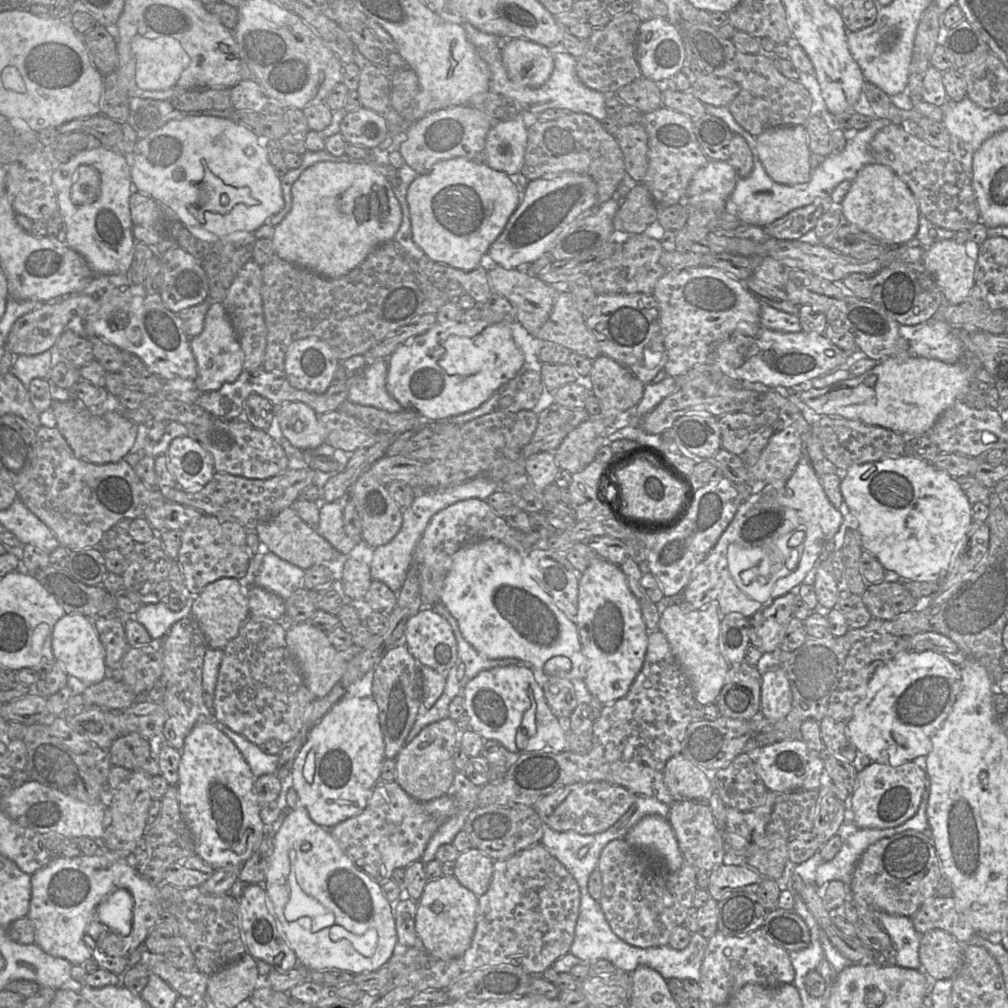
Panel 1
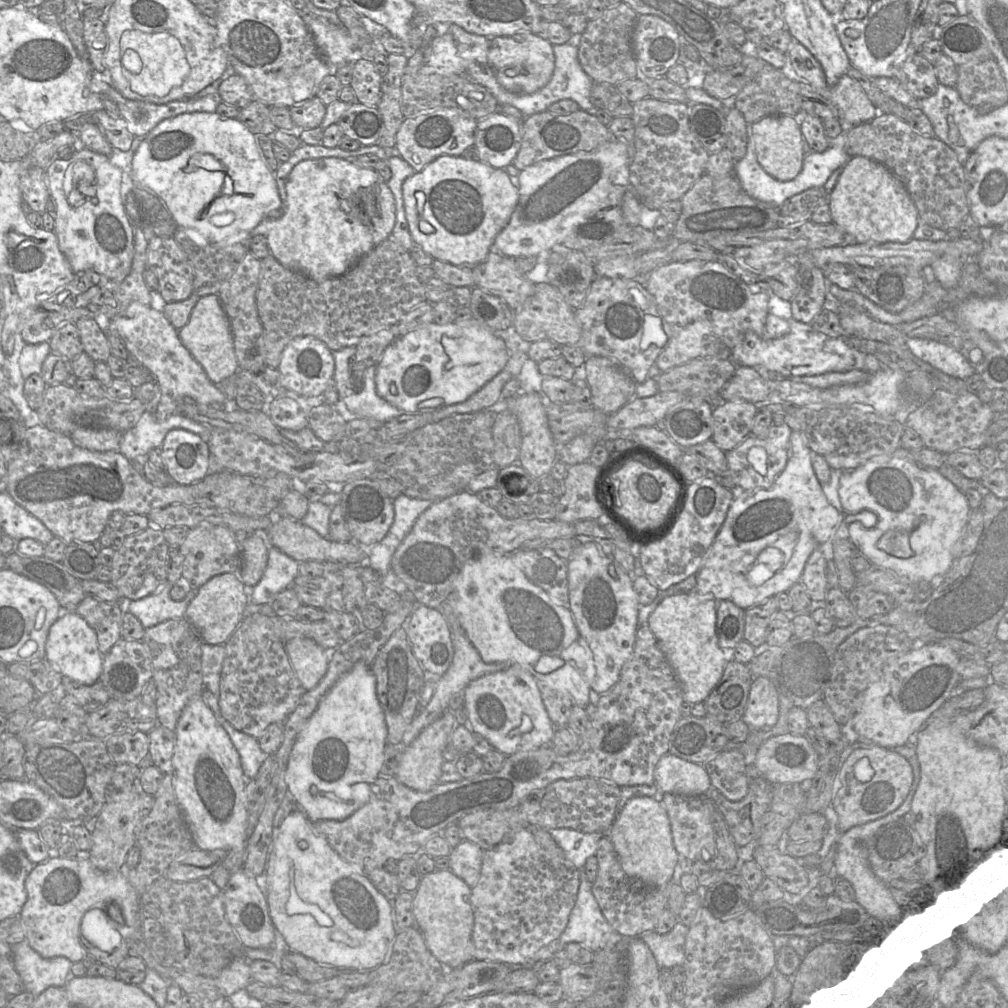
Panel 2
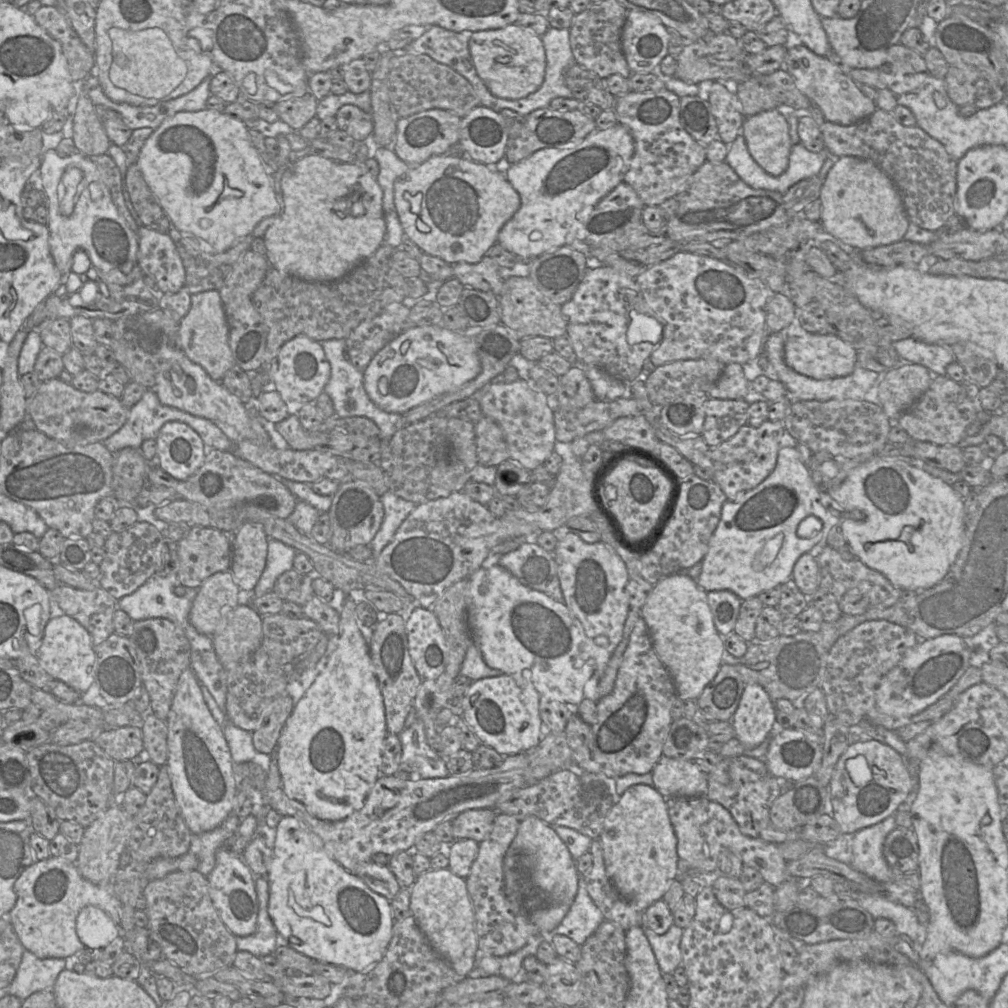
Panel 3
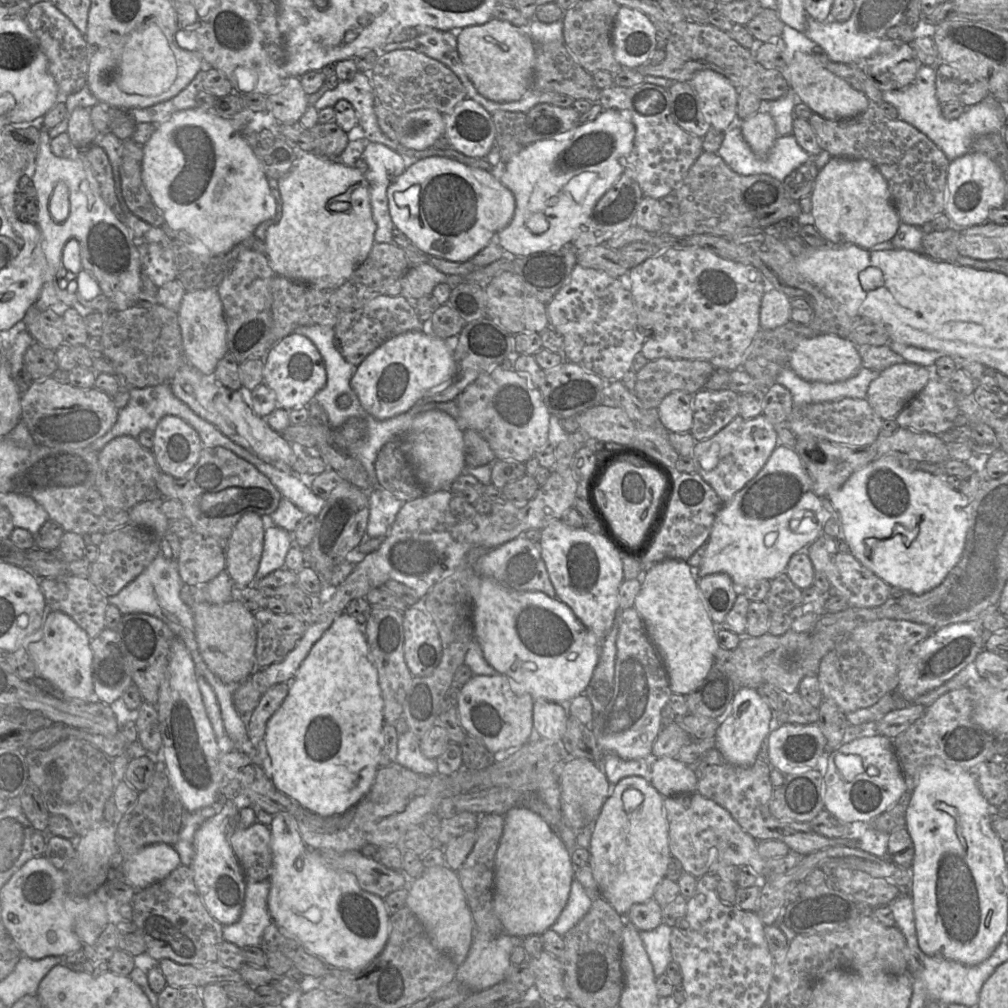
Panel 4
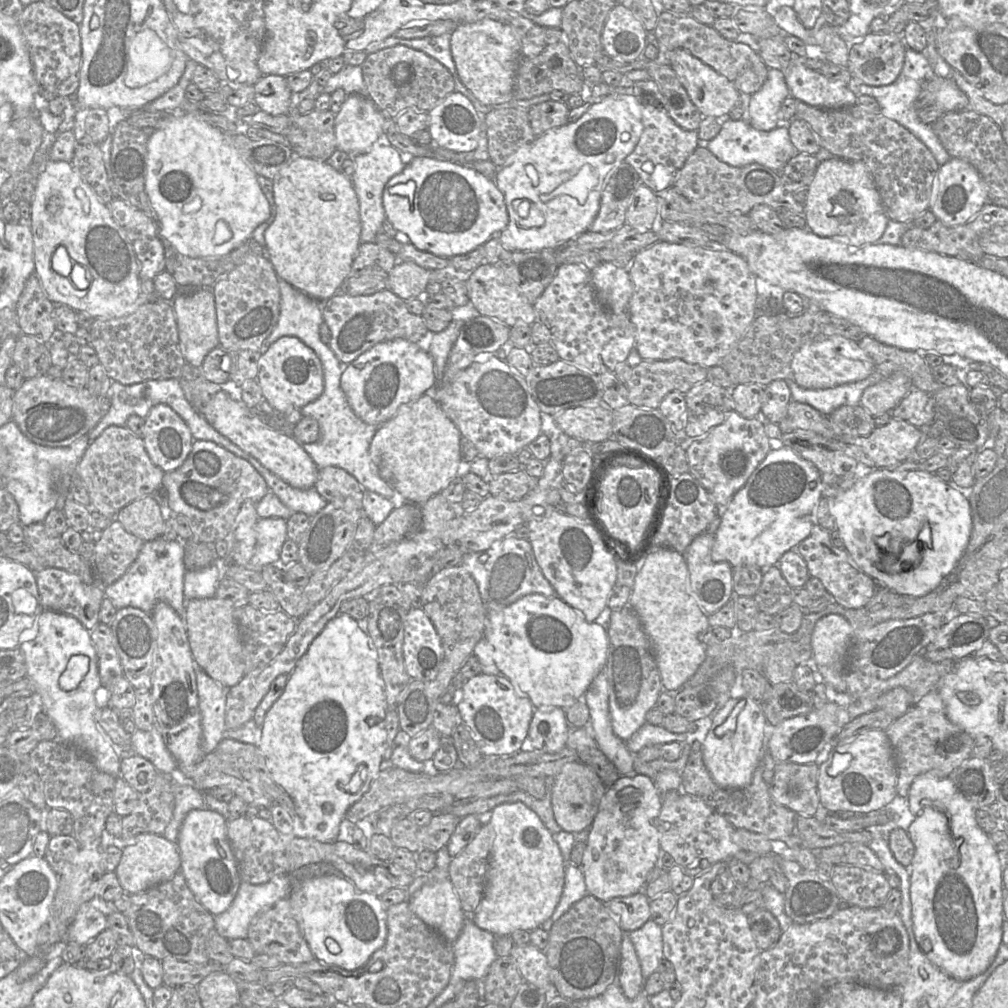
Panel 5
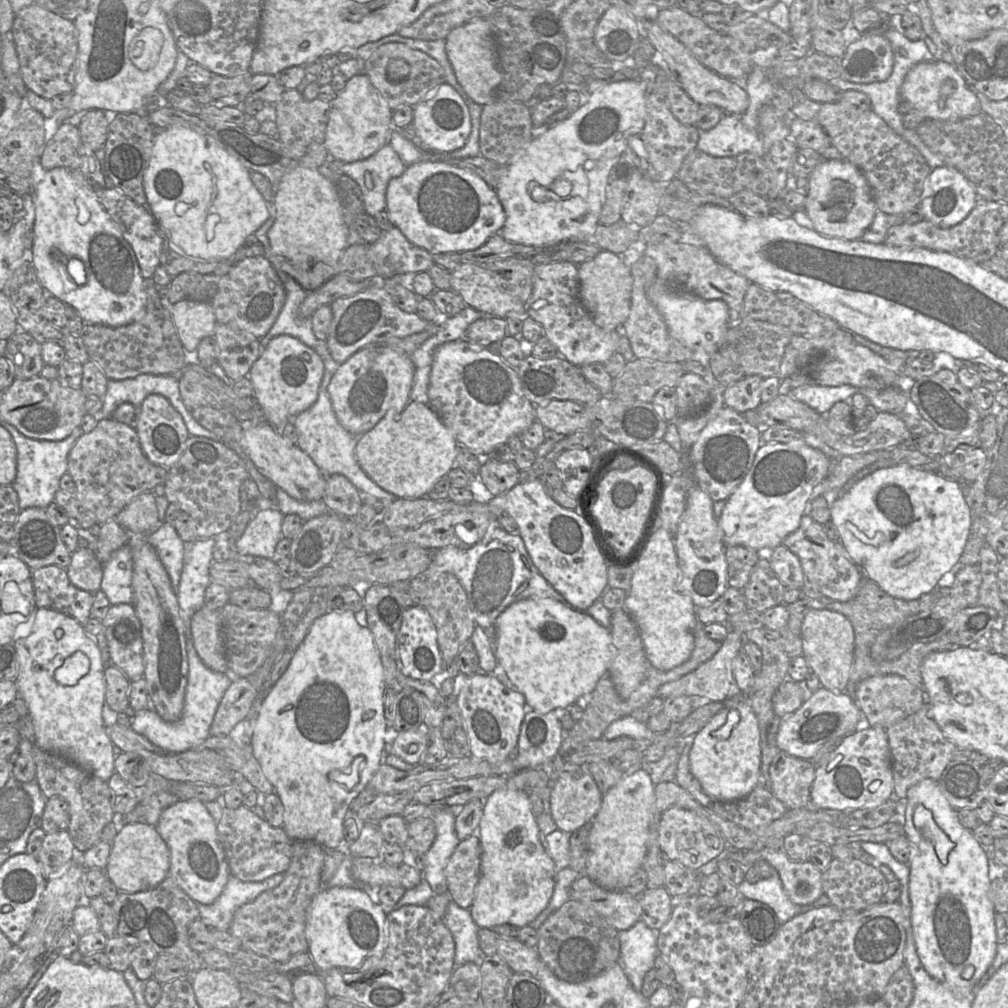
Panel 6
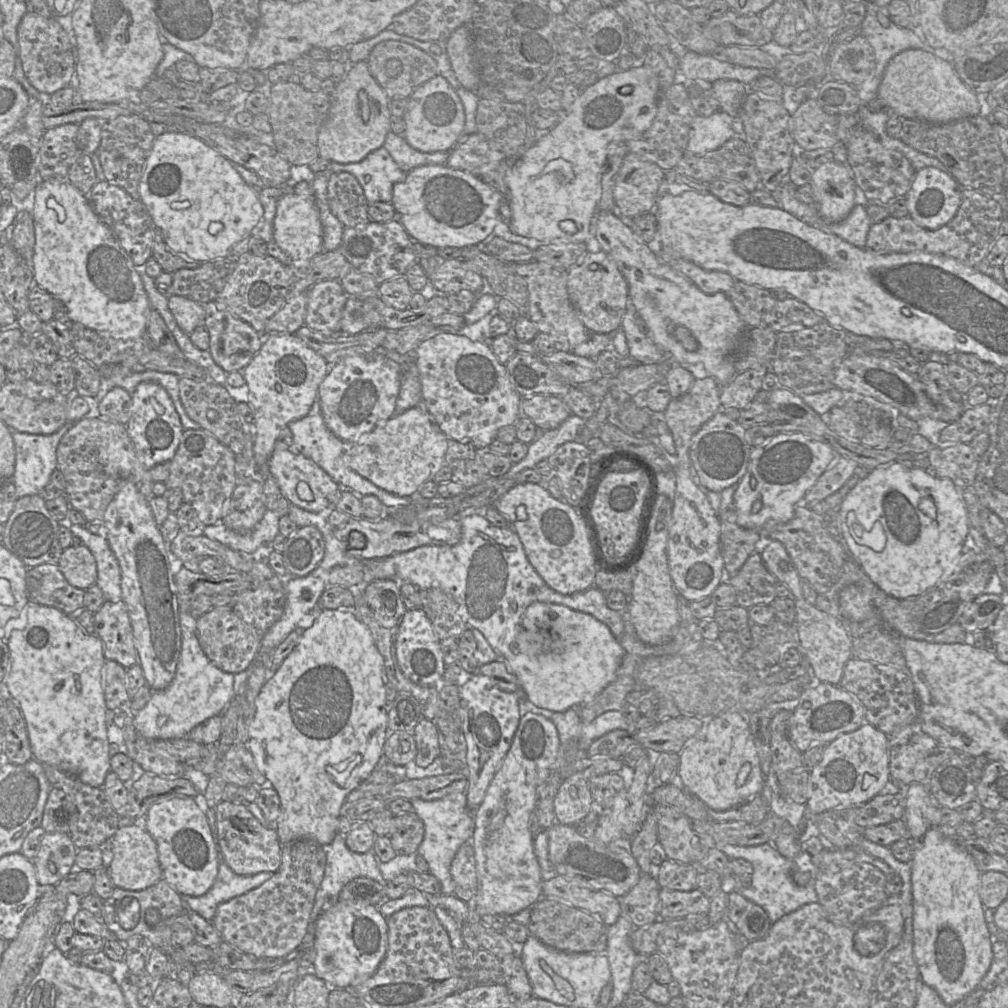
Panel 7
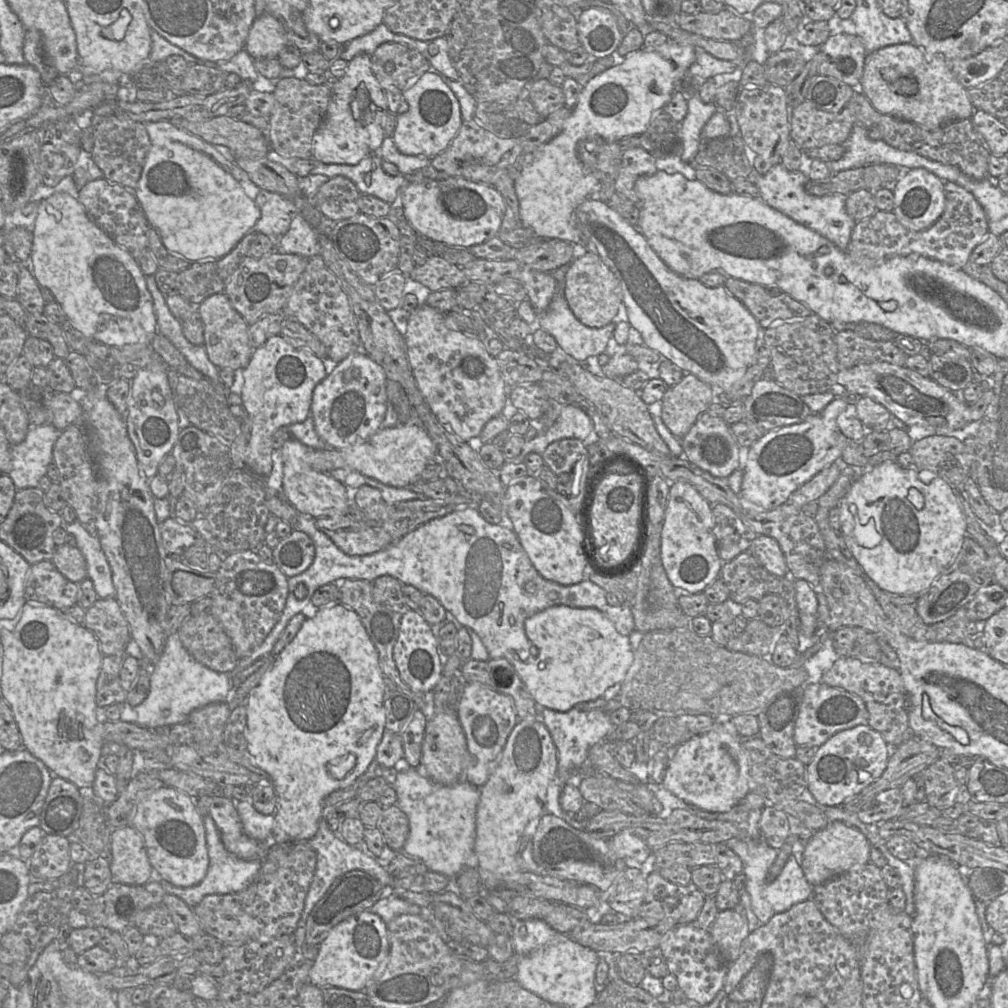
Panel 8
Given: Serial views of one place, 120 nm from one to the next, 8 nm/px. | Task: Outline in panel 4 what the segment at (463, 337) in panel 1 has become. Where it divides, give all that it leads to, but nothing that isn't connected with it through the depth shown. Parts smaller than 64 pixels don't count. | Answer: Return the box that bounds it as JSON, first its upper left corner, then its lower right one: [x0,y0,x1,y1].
[350,328,454,420]

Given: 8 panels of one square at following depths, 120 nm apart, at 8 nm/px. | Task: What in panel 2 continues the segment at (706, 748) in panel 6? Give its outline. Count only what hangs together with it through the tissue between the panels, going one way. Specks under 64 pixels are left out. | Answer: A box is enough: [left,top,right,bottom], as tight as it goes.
[742,678,778,730]

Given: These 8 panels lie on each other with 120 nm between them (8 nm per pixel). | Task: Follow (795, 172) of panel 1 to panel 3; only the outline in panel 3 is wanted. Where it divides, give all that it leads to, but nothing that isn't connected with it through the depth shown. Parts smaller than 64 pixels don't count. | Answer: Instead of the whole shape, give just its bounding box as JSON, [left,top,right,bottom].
[742,109,793,176]

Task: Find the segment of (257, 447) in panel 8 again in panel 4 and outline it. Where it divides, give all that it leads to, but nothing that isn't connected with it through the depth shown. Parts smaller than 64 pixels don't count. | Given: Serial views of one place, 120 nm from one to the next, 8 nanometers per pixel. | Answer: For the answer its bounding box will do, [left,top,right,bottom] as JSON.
[263,333,326,410]

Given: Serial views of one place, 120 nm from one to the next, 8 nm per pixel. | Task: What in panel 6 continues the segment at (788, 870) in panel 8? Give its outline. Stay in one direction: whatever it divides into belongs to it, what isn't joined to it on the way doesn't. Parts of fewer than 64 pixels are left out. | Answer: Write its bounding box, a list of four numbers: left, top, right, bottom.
[737,871,832,925]

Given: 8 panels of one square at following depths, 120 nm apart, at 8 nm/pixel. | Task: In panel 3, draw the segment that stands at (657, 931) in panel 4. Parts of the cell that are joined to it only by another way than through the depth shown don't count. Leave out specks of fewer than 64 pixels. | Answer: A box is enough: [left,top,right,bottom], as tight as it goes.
[643,924,683,974]

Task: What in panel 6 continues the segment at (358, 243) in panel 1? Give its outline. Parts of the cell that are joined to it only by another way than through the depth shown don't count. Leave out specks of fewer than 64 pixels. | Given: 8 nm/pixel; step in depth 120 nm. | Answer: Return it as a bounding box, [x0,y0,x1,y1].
[267,164,348,292]

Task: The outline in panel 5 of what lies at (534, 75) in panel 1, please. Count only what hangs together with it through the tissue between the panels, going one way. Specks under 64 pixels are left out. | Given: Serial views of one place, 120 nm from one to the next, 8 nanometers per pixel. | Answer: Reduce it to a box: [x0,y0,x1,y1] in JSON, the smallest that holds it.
[450,18,520,105]

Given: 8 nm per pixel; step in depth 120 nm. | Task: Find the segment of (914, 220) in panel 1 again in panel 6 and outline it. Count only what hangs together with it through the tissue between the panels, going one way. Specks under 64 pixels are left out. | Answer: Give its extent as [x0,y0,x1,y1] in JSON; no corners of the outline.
[805,158,880,240]

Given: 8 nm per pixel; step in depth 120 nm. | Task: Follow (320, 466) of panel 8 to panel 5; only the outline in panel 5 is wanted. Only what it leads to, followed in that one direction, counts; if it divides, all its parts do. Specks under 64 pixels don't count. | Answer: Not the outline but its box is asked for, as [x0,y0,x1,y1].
[369,392,462,505]

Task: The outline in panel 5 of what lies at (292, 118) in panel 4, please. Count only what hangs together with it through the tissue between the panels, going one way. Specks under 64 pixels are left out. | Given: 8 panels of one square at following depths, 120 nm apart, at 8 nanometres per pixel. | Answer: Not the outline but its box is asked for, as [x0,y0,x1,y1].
[254,75,295,115]

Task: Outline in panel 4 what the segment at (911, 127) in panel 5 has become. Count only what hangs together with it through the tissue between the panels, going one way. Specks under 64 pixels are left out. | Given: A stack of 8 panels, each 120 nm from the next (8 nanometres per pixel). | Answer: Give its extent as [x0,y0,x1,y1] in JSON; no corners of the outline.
[882,65,1005,162]

